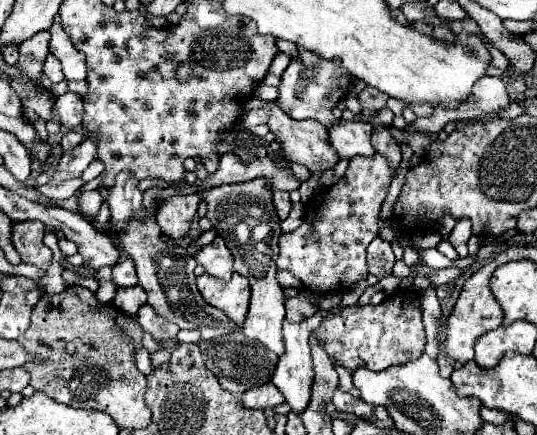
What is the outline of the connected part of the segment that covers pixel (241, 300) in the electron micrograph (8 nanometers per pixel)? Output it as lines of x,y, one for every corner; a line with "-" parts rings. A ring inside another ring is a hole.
204,273
196,279
196,283
206,303
210,303
216,309
222,309
236,325
244,325
250,303
250,289
246,277
240,277
236,273
230,281
220,281

